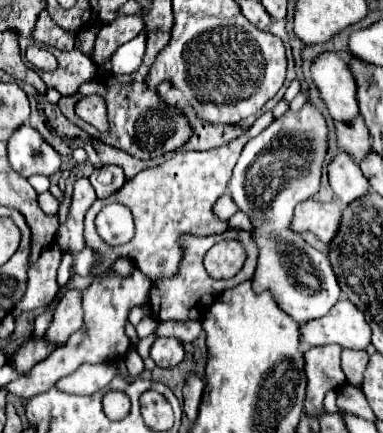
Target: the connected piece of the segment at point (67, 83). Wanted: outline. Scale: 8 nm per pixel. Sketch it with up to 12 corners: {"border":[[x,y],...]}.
{"border":[[54,50],[58,68],[36,72],[48,88],[74,94],[96,64],[78,50]]}

